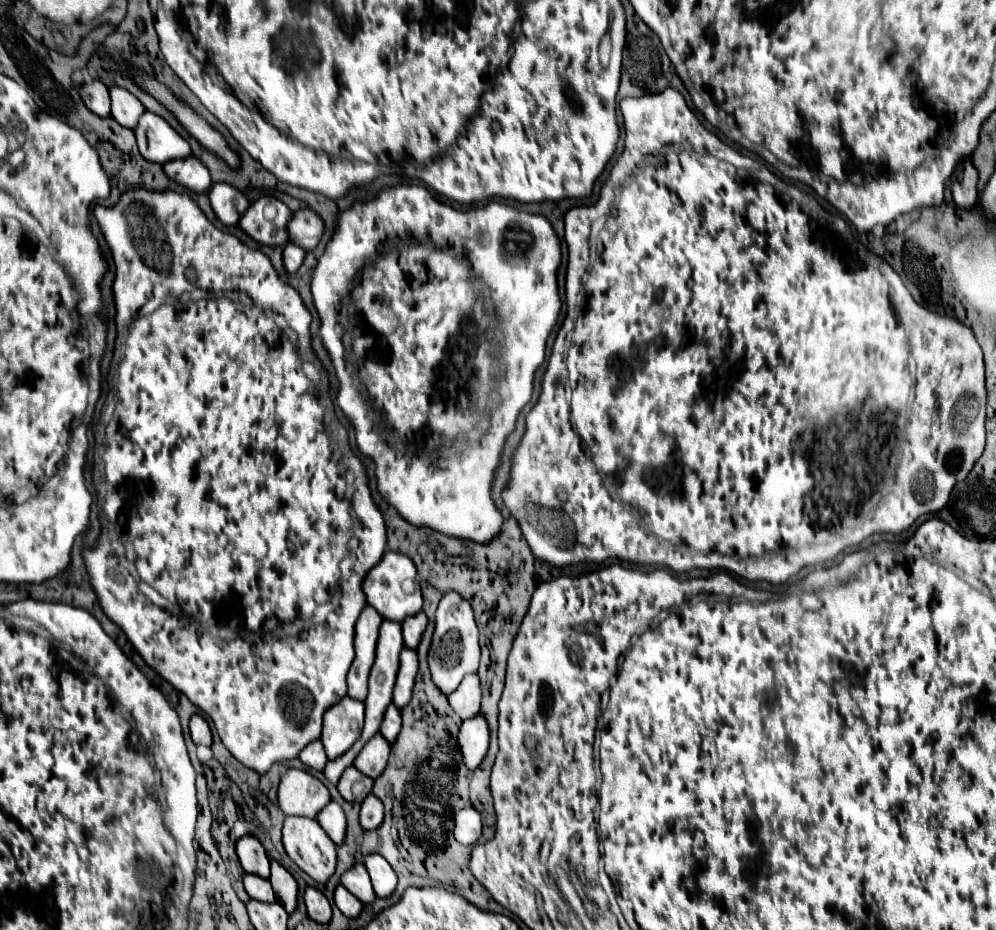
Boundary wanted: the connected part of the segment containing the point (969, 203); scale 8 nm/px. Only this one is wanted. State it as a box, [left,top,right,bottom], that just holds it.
[952,160,978,210]

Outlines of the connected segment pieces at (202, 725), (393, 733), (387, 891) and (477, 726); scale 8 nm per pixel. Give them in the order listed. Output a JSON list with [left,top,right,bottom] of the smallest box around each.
[[190,714,212,746],[380,706,402,744],[364,854,396,898],[456,714,490,772]]

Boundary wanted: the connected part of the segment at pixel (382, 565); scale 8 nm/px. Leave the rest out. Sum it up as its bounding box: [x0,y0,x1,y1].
[362,552,422,622]

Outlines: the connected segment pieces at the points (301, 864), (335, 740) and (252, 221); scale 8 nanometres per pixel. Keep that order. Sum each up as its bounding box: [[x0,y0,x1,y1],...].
[[282,816,336,884],[320,698,364,760],[238,196,292,246]]

